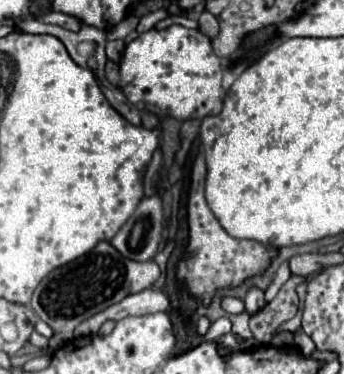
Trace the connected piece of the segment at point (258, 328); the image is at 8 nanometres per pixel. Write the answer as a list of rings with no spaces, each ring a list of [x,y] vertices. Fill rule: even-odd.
[[[291,275],[291,279],[279,289],[277,297],[271,303],[267,303],[257,315],[253,315],[249,319],[249,327],[253,331],[253,337],[259,343],[269,343],[269,337],[273,337],[277,333],[277,327],[283,321],[295,317],[297,307],[299,307],[299,297],[295,293],[295,287],[303,281],[305,281],[305,277]]]

